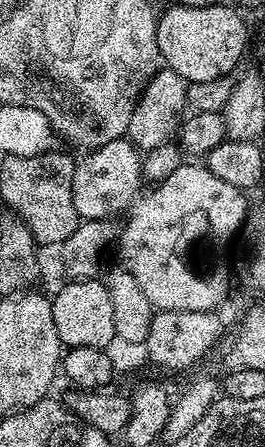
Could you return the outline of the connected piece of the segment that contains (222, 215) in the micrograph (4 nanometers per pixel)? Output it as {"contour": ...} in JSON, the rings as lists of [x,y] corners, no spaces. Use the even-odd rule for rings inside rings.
{"contour":[[[184,163],[181,167],[177,167],[177,171],[173,171],[173,175],[169,175],[169,179],[158,182],[152,189],[155,190],[148,197],[143,197],[136,203],[135,210],[131,213],[131,222],[125,225],[125,232],[118,242],[117,250],[119,249],[120,255],[123,256],[122,264],[133,275],[133,279],[137,279],[137,284],[141,286],[141,291],[145,291],[145,299],[149,299],[149,303],[156,310],[209,311],[219,307],[219,304],[223,301],[223,296],[227,293],[227,277],[223,273],[215,273],[215,268],[218,267],[219,260],[222,259],[223,252],[227,249],[227,244],[234,239],[235,232],[238,229],[240,232],[244,228],[249,216],[248,194],[244,190],[233,187],[233,183],[225,183],[225,179],[217,179],[217,175],[213,175],[213,171],[209,171],[206,164],[203,163]]]}

